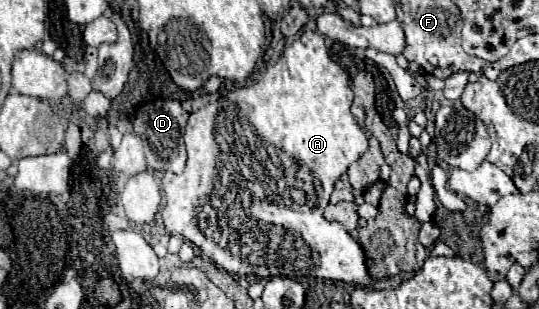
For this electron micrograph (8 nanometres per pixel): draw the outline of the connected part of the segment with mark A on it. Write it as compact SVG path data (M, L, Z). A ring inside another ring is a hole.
M302 30L300 38L294 40L282 54L282 58L270 66L266 70L266 74L248 86L236 88L228 94L224 94L218 102L210 102L208 106L196 110L190 114L186 130L184 130L184 144L186 144L186 152L188 152L188 160L186 160L186 168L182 174L174 174L174 172L166 172L162 178L162 220L164 226L170 234L180 234L186 240L194 242L212 262L216 262L218 268L226 270L232 276L248 276L254 274L258 278L268 278L268 276L286 276L286 278L324 278L324 280L338 280L338 282L348 282L348 284L358 284L368 288L374 280L368 272L368 264L366 264L366 252L360 246L358 240L354 240L346 228L338 222L328 222L324 220L322 212L328 206L328 198L334 190L334 182L348 170L348 166L358 160L366 148L368 148L368 140L364 136L364 132L360 130L360 126L356 124L354 116L350 114L350 106L354 100L352 88L350 88L350 78L348 72L330 58L330 52L324 44L324 36L314 32L314 30Z

